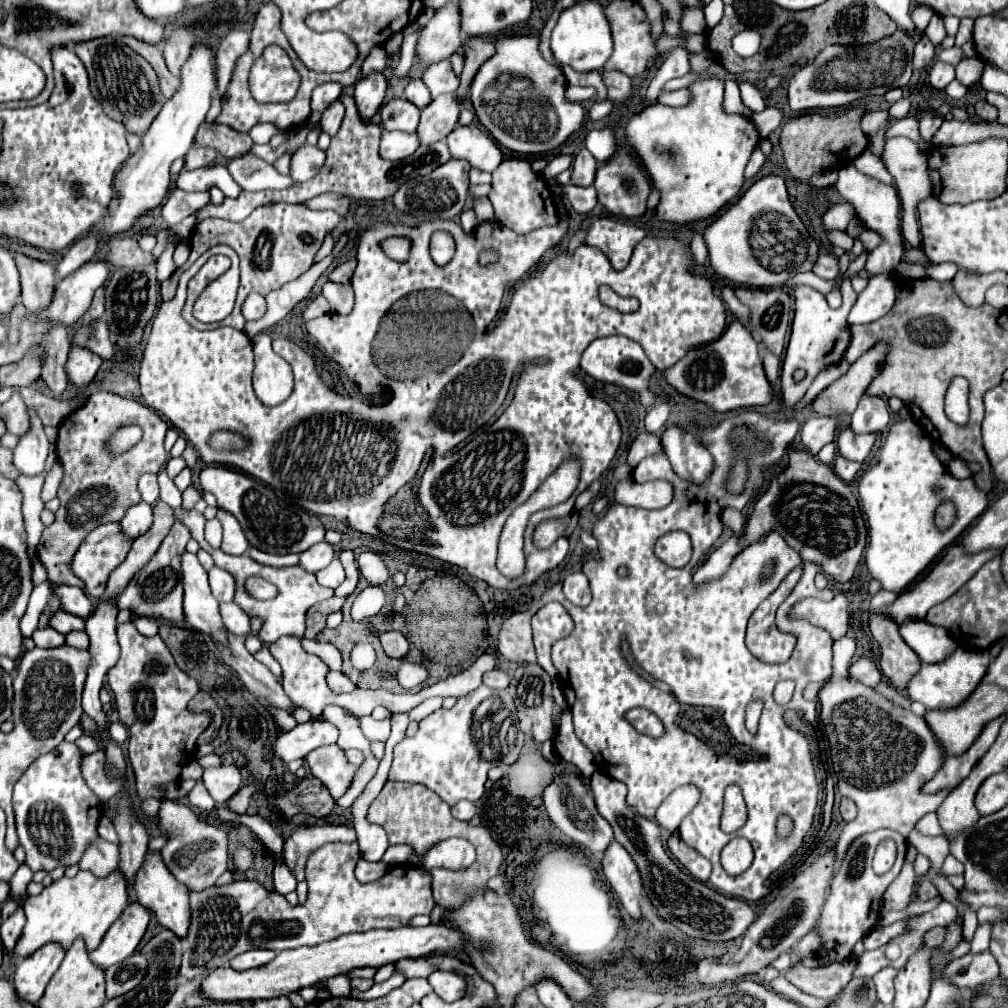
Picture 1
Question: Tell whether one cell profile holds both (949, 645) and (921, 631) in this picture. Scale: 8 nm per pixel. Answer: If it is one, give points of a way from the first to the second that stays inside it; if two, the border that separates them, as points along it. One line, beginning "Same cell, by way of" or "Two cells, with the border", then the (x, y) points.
Same cell, by way of (944, 644)

